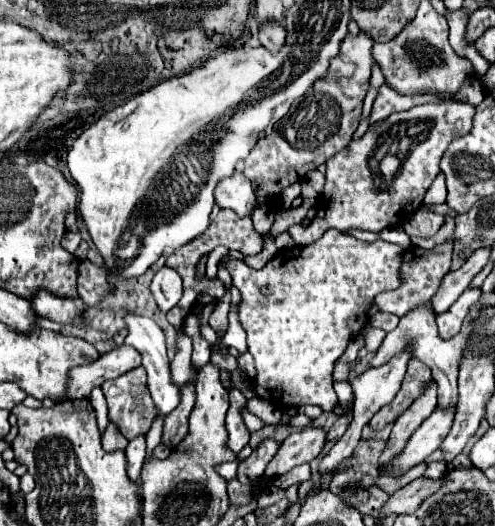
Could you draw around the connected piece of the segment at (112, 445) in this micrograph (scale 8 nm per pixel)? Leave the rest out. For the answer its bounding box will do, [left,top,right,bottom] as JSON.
[101,424,129,452]

